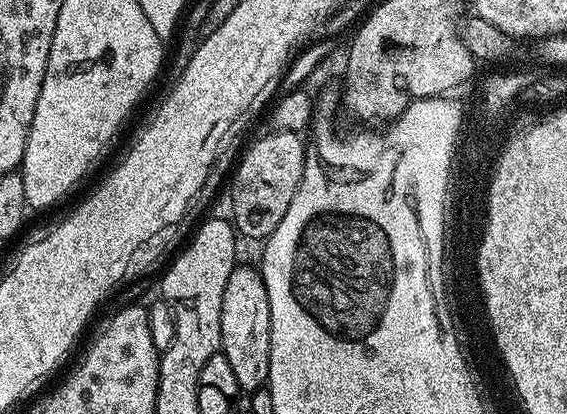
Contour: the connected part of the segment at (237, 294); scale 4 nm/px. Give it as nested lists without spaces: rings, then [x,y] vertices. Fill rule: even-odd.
[[[235,264],[224,287],[224,303],[220,311],[221,352],[236,374],[236,383],[243,391],[253,391],[270,380],[272,335],[270,334],[270,304],[261,272],[250,265]]]

